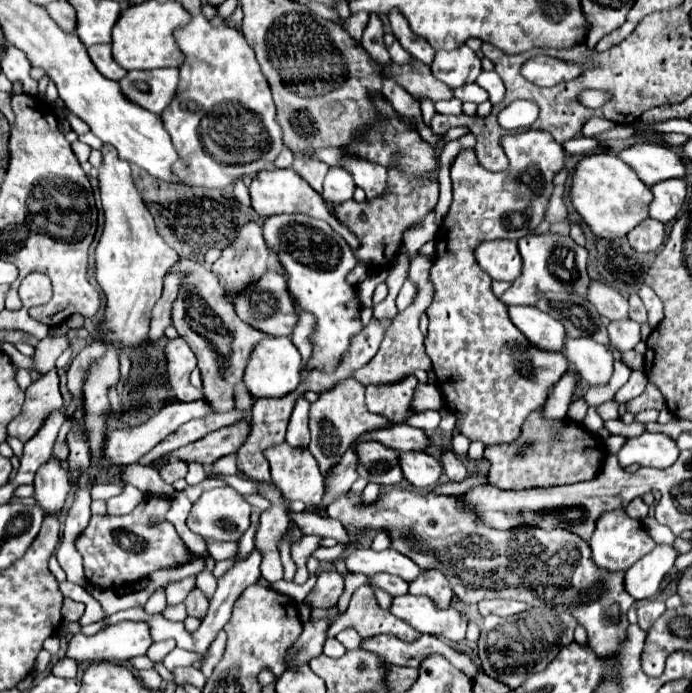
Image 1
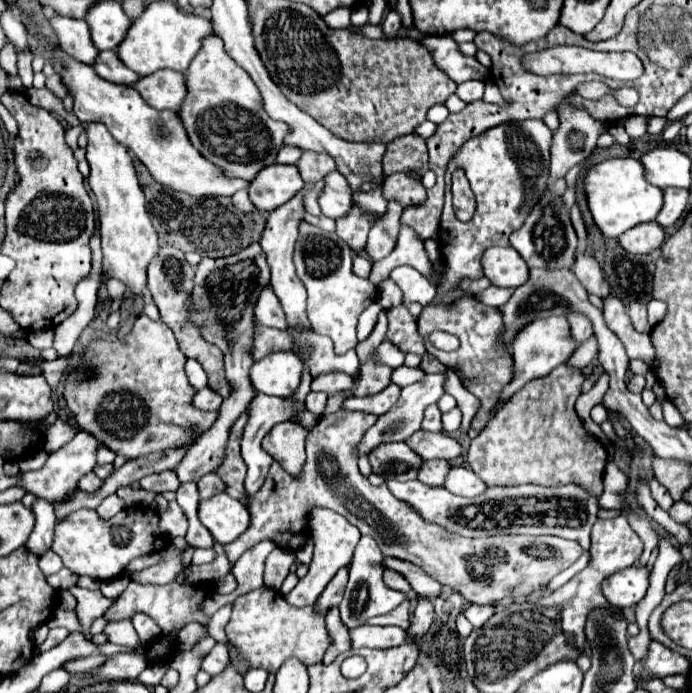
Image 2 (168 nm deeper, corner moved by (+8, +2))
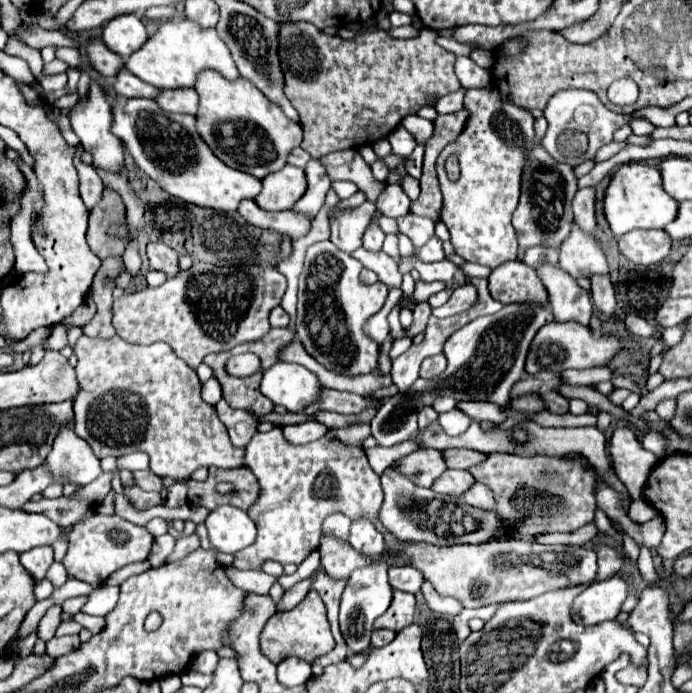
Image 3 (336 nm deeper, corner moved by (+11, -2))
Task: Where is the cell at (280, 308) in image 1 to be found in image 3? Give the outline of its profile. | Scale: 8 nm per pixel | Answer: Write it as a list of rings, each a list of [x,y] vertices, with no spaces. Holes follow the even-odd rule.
[[[274,307],[270,311],[270,325],[272,327],[286,327],[288,325],[288,313],[282,309],[282,307]]]

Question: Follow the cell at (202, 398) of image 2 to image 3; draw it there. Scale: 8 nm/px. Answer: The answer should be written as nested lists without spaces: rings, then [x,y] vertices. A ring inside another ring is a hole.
[[[208,379],[204,385],[202,385],[202,399],[208,403],[208,405],[216,405],[220,399],[222,399],[222,389],[220,389],[220,383],[216,379]]]

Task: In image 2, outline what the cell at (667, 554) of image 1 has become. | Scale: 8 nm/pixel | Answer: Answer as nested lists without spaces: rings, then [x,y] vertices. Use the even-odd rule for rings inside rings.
[[[629,567],[625,571],[613,573],[607,581],[601,583],[603,597],[617,609],[635,607],[647,593],[649,577],[645,567]]]

